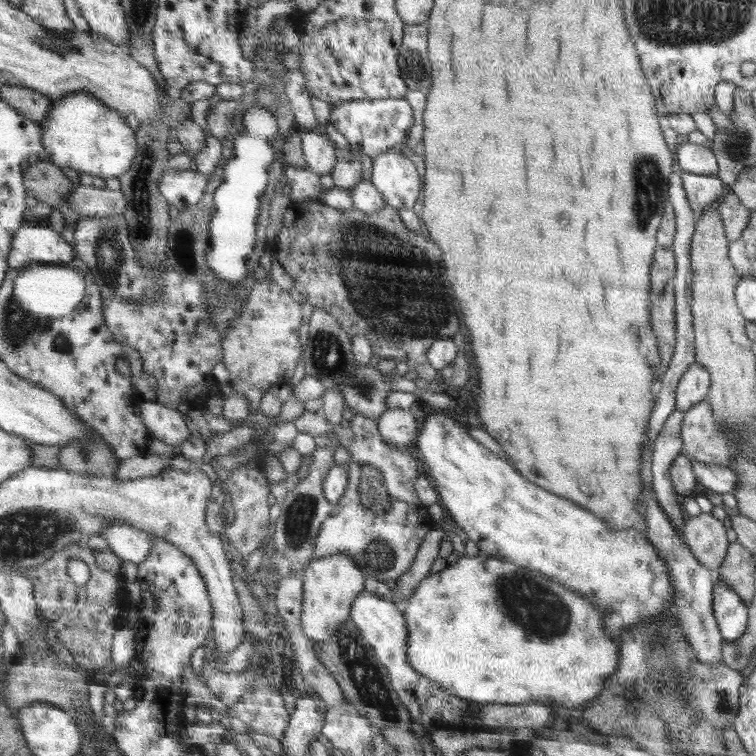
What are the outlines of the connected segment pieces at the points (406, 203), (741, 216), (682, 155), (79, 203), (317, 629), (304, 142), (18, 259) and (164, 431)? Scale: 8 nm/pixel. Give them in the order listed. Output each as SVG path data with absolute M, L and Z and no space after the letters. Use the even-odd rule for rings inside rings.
M398 147L374 157L372 177L369 180L382 193L390 207L400 210L414 206L422 182L416 166L402 156Z
M728 193L720 198L717 209L721 210L722 222L725 225L725 235L730 243L737 240L740 234L746 228L746 222L752 216L749 207L744 208L744 204L740 204L738 195Z
M682 139L675 147L680 171L699 175L718 175L718 162L710 148Z
M80 184L66 204L82 217L116 218L127 211L128 199L123 189L110 190Z
M344 553L312 559L302 573L304 602L299 623L301 632L322 643L338 632L338 628L348 618L348 612L352 612L353 603L365 591L365 573Z
M322 129L302 130L301 149L307 168L316 174L329 174L336 164L336 146Z
M26 222L14 238L9 262L12 269L23 270L32 264L66 264L75 258L77 251L63 233Z
M145 401L142 406L142 412L144 420L148 425L148 428L152 434L162 442L169 445L181 446L183 442L186 442L188 437L192 437L193 431L190 430L188 422L186 422L186 416L180 412L179 409L160 403L156 401Z

